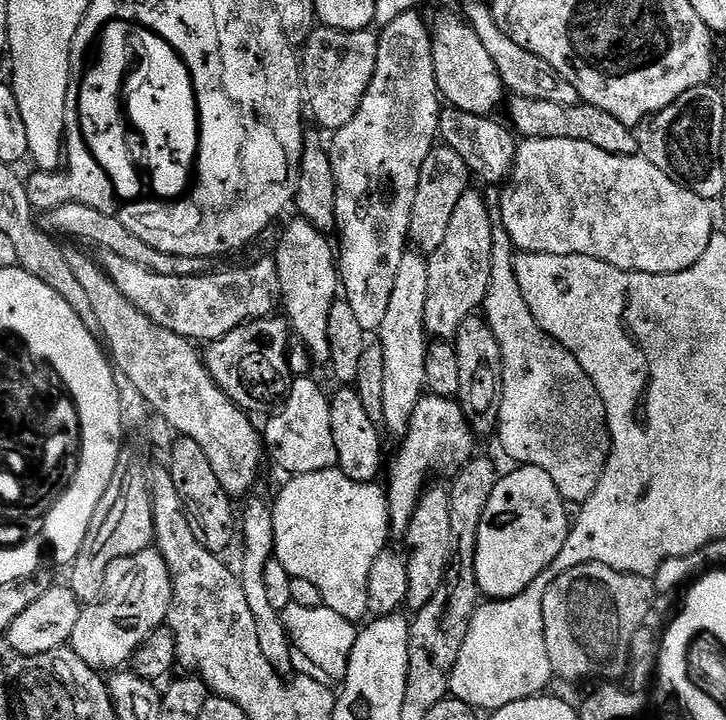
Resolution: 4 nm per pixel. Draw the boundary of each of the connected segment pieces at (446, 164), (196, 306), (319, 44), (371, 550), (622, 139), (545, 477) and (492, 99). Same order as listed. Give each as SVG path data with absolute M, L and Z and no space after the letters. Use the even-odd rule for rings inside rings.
M445 146L433 148L431 154L422 162L422 170L418 174L418 190L414 194L414 210L410 210L410 230L408 239L423 254L431 254L442 246L446 239L446 226L454 215L454 206L458 206L458 198L469 191L470 173L457 151Z
M105 255L102 267L114 286L150 322L193 342L220 340L238 326L262 320L281 307L280 279L275 259L260 260L233 272L213 270L203 276L163 276L126 258Z
M316 26L302 48L300 79L304 82L307 111L321 124L321 129L335 130L354 118L369 88L377 66L379 35L372 30L343 32L337 28Z
M339 467L292 476L271 505L274 522L274 559L285 567L294 579L306 579L321 592L323 605L342 618L360 622L369 615L368 583L374 558L389 547L388 493L379 483L363 484L346 478Z
M512 96L507 104L508 116L512 119L511 127L525 140L574 139L575 141L590 142L591 145L609 151L610 154L637 155L638 145L635 131L629 125L618 122L618 118L614 118L614 114L606 114L606 110L598 110L583 102L563 108L554 106L554 102L531 100L525 96Z
M533 464L513 469L509 476L497 479L486 512L489 517L499 512L516 513L501 518L501 532L485 535L476 542L476 581L489 601L508 600L522 594L558 558L558 550L562 550L570 531L570 512L568 516L564 509L566 501L550 474Z
M440 12L431 17L432 53L434 54L434 74L440 87L441 97L451 107L470 114L491 117L496 107L506 96L506 89L500 80L498 70L486 54L486 46L478 39L478 34L468 25L463 15Z

